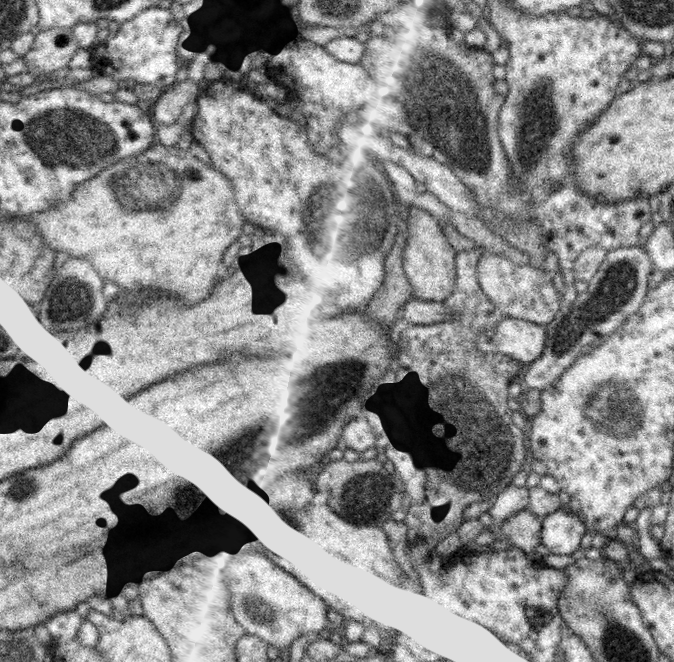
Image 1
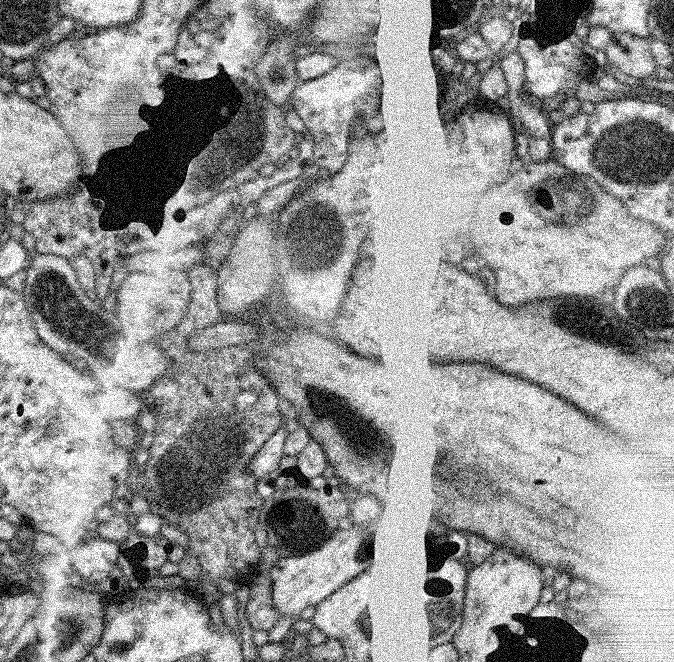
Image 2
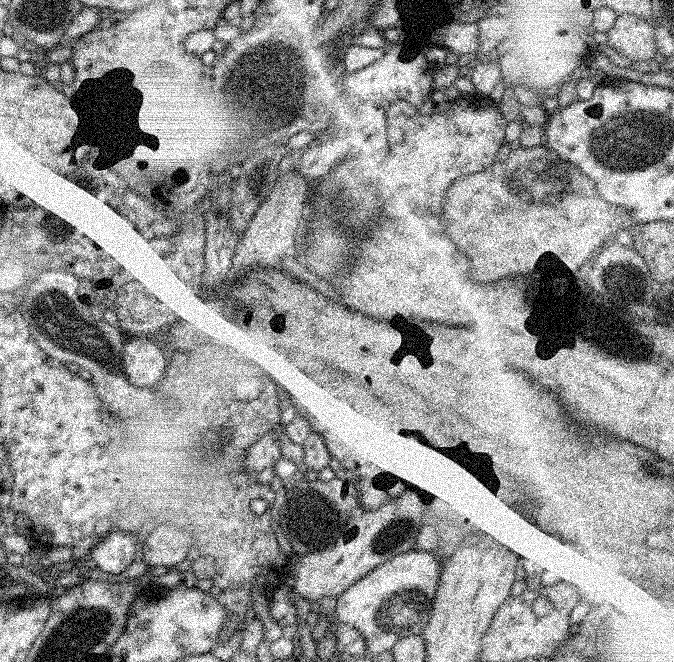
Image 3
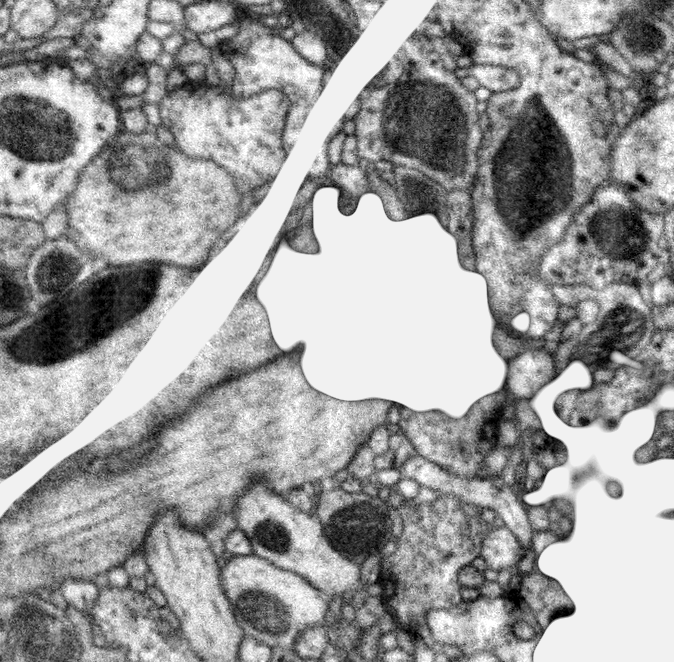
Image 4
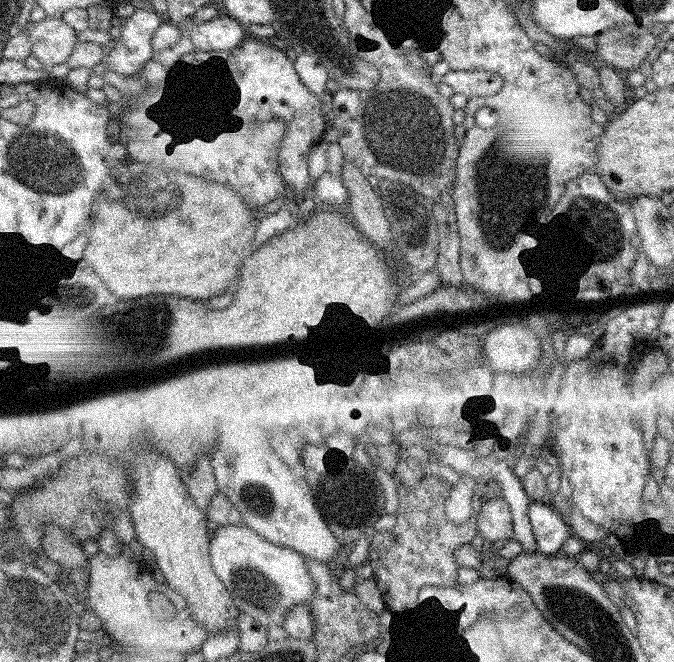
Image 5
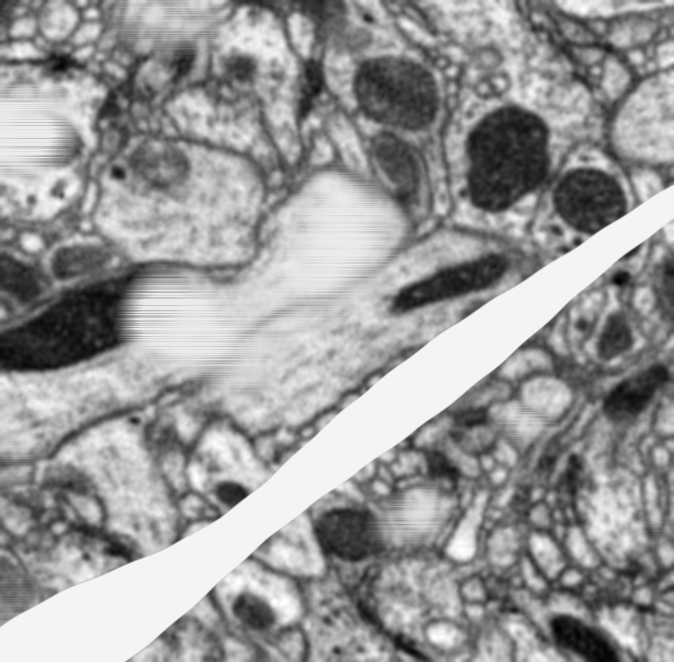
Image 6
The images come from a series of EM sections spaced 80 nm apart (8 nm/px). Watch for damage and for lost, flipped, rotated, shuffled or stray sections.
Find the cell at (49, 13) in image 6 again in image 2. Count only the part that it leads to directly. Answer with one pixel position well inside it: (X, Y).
(632, 55)

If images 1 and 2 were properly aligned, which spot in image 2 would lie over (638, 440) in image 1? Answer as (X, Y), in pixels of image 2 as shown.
(25, 456)

